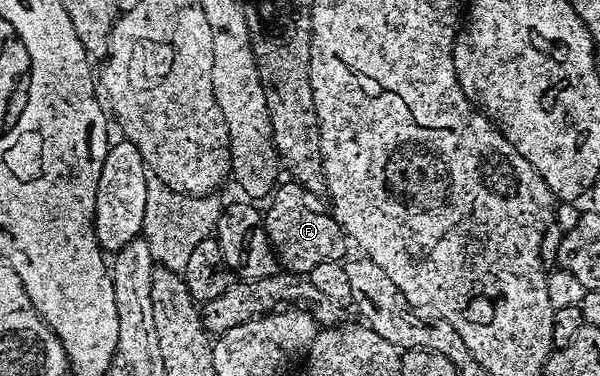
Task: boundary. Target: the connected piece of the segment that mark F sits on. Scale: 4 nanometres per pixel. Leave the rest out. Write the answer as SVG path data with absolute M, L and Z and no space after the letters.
M294 179L275 186L263 213L263 226L271 239L282 268L296 275L307 275L317 263L334 261L345 242L345 230L328 202L320 194L309 191Z

